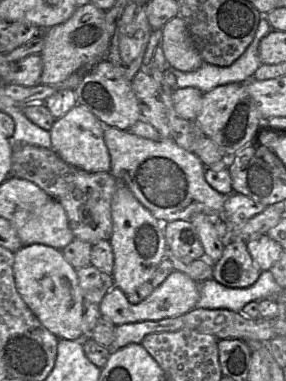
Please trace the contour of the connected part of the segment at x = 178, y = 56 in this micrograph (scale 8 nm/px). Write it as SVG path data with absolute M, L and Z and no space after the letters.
M173 17L161 30L162 49L166 61L173 68L182 72L192 72L204 63L182 17Z

